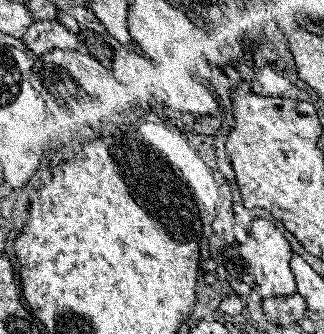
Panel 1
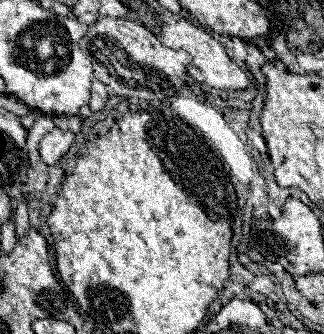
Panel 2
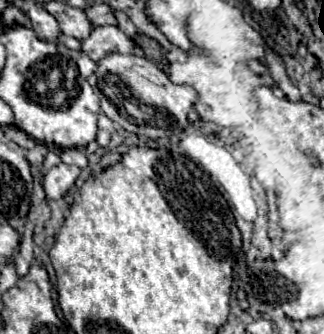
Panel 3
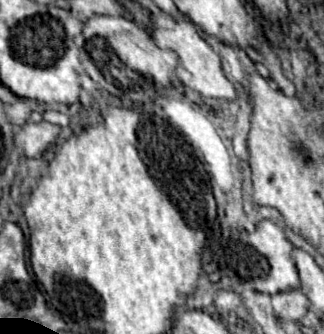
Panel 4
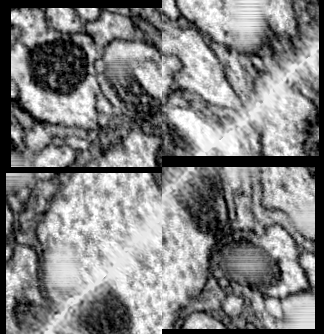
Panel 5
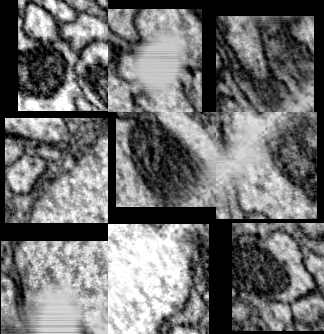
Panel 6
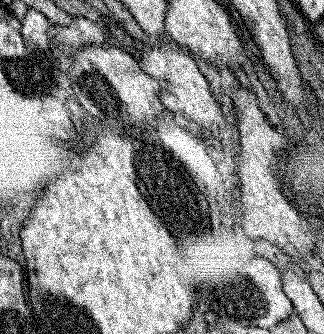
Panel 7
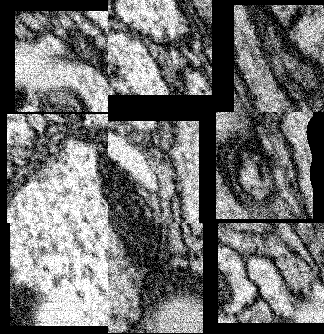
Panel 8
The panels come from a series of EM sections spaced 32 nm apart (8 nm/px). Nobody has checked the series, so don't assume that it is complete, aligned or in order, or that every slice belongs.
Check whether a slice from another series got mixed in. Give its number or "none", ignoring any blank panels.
none

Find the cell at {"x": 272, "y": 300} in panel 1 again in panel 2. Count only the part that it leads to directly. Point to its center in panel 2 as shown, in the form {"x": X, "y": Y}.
{"x": 317, "y": 287}

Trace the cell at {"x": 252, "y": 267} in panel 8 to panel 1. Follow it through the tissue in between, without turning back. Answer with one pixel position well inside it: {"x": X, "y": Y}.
{"x": 310, "y": 284}

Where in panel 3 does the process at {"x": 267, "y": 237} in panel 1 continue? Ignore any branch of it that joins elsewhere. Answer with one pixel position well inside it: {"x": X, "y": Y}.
{"x": 297, "y": 283}

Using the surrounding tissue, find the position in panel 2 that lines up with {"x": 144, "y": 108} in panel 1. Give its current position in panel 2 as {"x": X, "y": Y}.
{"x": 182, "y": 88}

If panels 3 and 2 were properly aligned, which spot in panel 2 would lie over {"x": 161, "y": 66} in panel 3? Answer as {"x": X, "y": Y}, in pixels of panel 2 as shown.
{"x": 148, "y": 27}

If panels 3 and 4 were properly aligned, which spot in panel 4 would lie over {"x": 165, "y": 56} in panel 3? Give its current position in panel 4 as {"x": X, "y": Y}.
{"x": 154, "y": 22}

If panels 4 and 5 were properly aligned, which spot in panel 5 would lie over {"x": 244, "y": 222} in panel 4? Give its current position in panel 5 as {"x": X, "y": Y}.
{"x": 255, "y": 227}

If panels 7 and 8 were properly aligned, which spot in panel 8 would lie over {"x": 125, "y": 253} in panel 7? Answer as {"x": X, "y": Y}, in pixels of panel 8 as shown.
{"x": 99, "y": 249}

